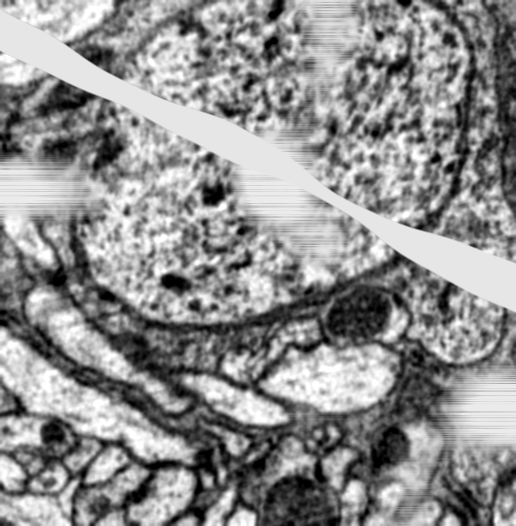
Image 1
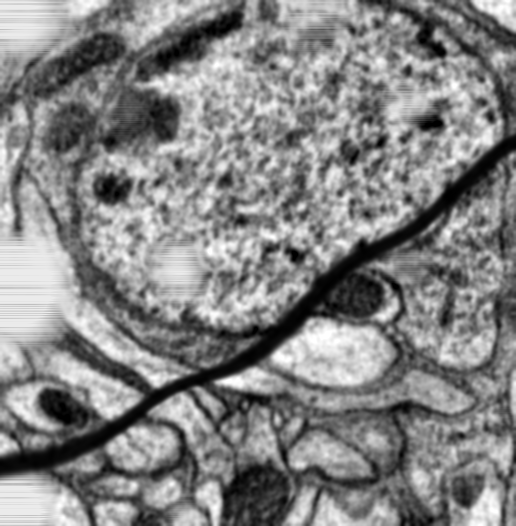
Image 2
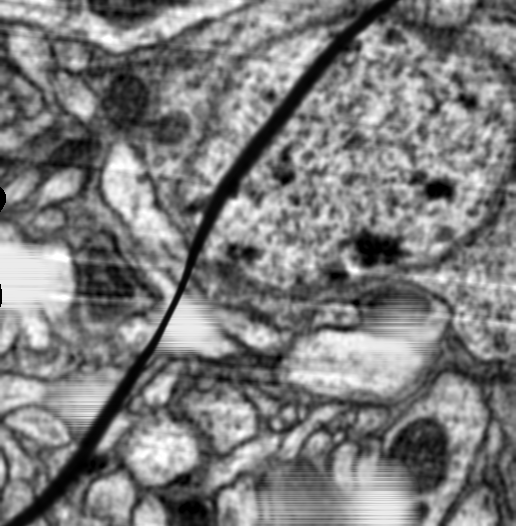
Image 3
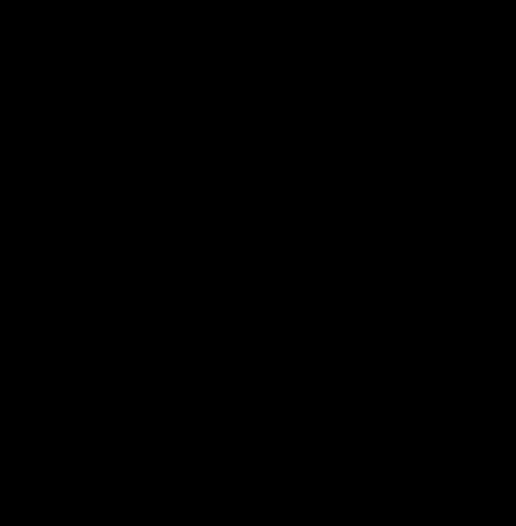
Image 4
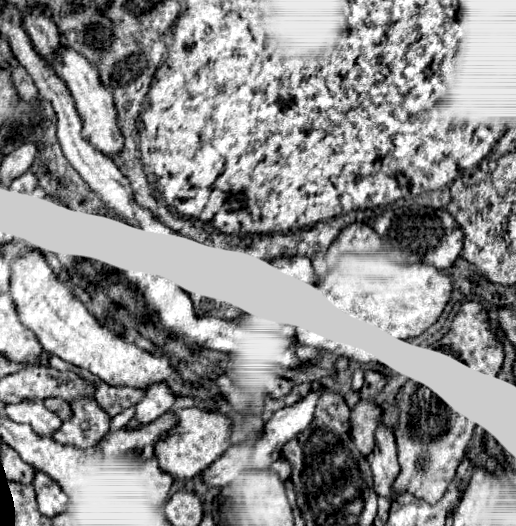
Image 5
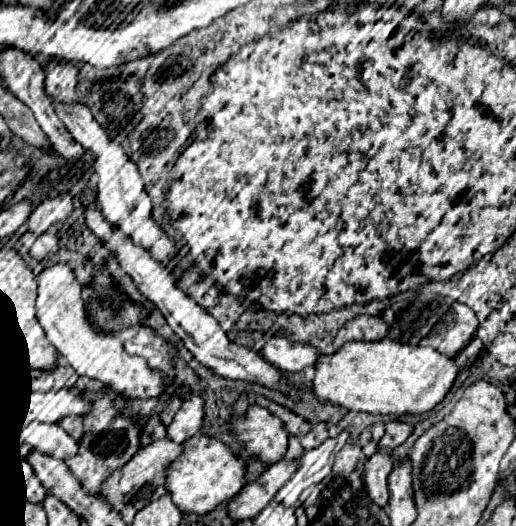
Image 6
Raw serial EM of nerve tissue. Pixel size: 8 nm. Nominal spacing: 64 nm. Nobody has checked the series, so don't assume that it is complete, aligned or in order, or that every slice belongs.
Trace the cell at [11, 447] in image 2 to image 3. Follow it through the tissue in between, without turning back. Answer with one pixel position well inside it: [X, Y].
[48, 431]

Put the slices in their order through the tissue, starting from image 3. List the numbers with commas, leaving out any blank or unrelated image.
3, 6, 5, 1, 2

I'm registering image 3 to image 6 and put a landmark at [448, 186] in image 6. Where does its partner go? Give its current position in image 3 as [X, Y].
[427, 175]

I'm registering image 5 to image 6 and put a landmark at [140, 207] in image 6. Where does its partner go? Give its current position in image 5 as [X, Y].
[120, 141]

